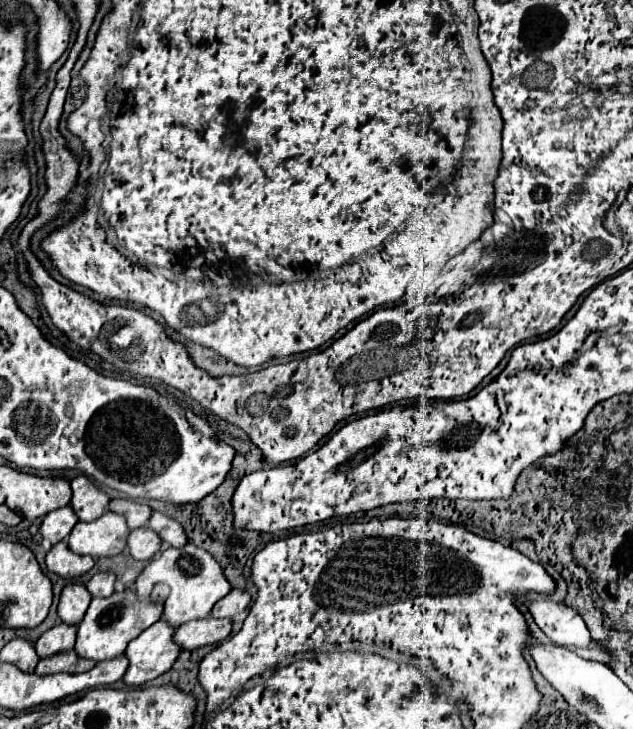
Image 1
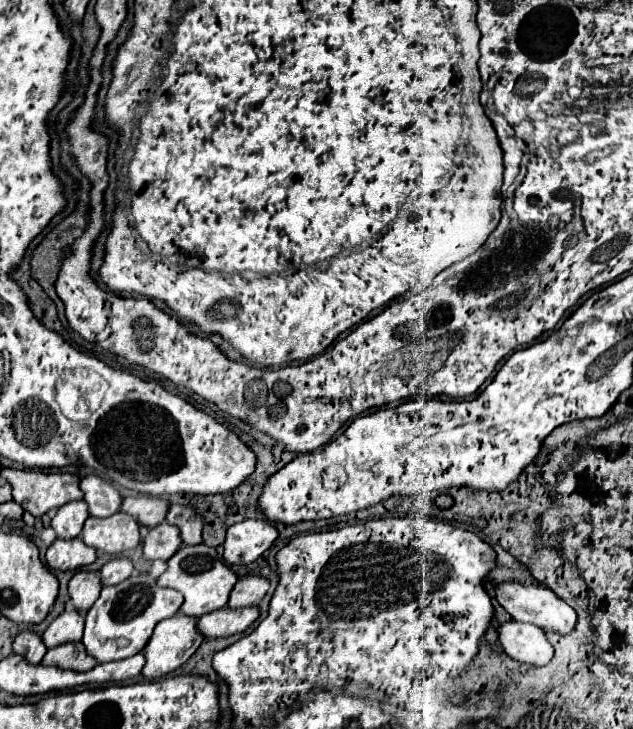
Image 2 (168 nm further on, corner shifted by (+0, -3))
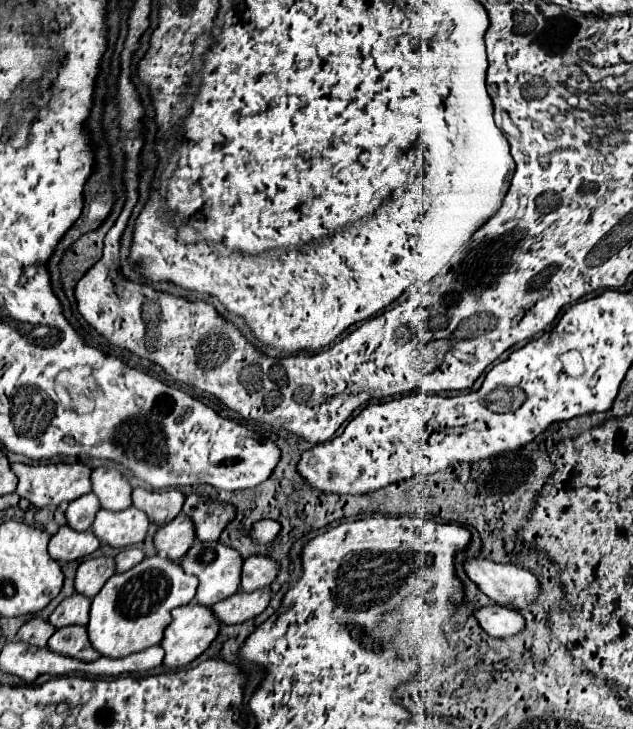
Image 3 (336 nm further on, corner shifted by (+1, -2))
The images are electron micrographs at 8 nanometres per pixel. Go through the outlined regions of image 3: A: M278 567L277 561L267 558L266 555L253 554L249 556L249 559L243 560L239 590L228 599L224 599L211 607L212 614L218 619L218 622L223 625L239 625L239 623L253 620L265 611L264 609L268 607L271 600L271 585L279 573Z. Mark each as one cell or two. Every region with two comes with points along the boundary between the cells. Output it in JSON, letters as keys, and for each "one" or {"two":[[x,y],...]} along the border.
{"A":{"two":[[270,587],[264,586],[251,592],[239,590]]}}

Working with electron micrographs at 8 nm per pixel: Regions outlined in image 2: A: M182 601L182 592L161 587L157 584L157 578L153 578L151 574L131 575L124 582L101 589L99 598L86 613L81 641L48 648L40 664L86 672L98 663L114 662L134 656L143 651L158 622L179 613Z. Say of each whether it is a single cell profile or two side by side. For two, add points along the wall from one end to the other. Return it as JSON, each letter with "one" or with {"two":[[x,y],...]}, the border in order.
{"A":{"two":[[80,641],[84,649],[97,663]]}}

